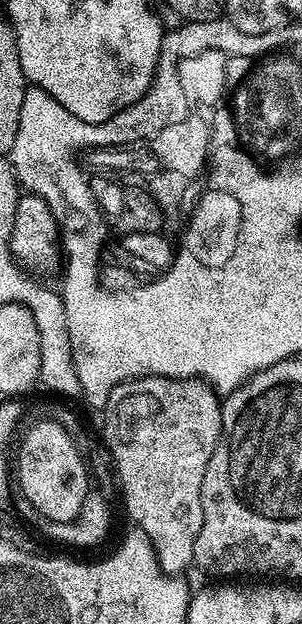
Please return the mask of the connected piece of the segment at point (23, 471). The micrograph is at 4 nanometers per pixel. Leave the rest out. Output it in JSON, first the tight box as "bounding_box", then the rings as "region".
{"bounding_box":[16,421,92,523],"region":[[[41,421],[42,423],[38,423],[34,428],[31,429],[30,432],[27,433],[26,436],[22,439],[22,448],[18,451],[18,481],[16,477],[16,487],[22,490],[22,495],[27,499],[28,502],[31,503],[35,508],[33,509],[37,514],[43,515],[44,517],[48,517],[52,521],[64,521],[65,523],[70,523],[75,519],[76,516],[80,513],[80,509],[84,505],[84,501],[86,500],[87,495],[91,494],[92,487],[90,487],[90,479],[86,476],[86,462],[87,460],[83,458],[83,456],[76,453],[75,445],[68,437],[68,435],[59,428],[58,424],[53,421]]]}

